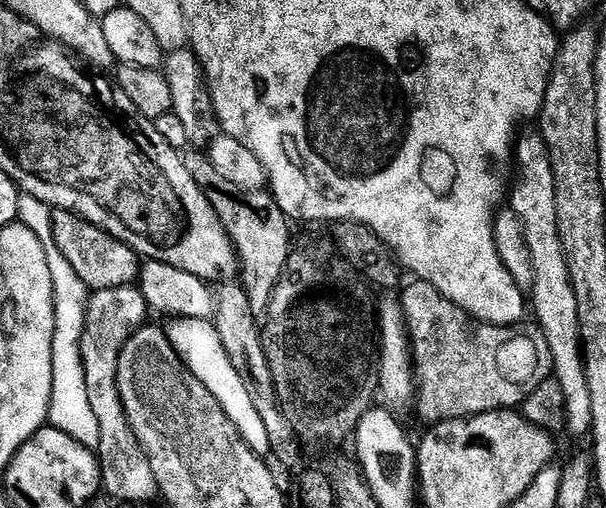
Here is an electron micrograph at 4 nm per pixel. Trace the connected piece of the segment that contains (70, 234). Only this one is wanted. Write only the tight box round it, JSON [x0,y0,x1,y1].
[51,210,141,291]

